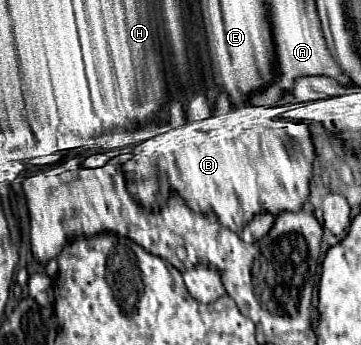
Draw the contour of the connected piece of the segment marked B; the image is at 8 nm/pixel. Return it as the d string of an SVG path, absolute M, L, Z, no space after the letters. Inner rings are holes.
M245 106L245 108L239 108L239 110L229 110L227 114L221 114L221 116L211 116L207 120L201 120L201 122L187 122L175 130L169 130L165 134L159 134L155 138L149 138L141 144L137 144L133 148L133 158L129 162L123 164L123 172L125 172L125 178L127 178L127 186L129 186L129 192L131 196L145 208L151 208L151 210L159 210L159 206L165 204L165 200L171 196L171 190L177 192L179 196L183 196L183 200L189 204L191 210L195 212L215 212L219 222L227 228L231 228L233 232L241 234L243 226L259 212L271 212L273 216L281 214L281 212L299 212L303 208L303 204L307 202L309 198L309 182L311 182L311 176L313 176L313 160L315 160L315 148L313 148L313 142L311 142L311 132L309 132L309 124L307 122L289 122L289 120L283 120L279 118L279 108L263 108L263 106Z

